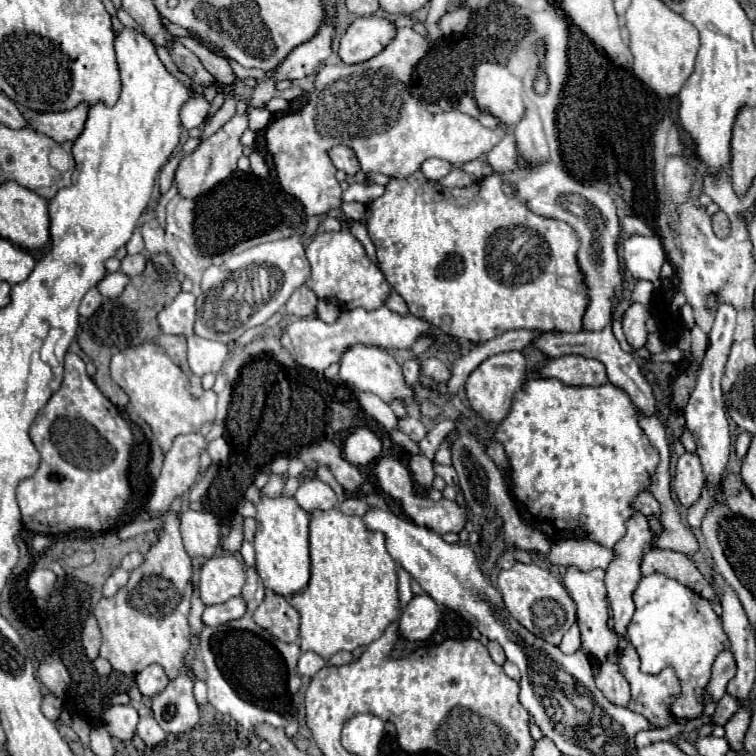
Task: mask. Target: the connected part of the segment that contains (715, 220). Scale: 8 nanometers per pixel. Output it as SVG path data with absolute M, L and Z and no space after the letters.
M722 211L714 213L714 215L712 215L712 227L714 227L714 233L716 233L720 239L728 237L728 235L730 235L730 221L728 221L726 213L722 213Z

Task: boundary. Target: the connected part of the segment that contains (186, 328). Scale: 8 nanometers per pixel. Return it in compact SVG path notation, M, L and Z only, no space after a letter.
M178 293L176 299L158 313L158 325L166 335L190 337L196 319L196 297L192 293Z

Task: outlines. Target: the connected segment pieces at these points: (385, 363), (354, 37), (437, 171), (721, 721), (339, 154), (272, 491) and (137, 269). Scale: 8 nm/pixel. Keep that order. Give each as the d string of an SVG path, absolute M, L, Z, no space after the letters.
M356 345L348 349L342 359L340 359L340 379L344 383L350 383L354 389L378 395L384 403L402 399L410 401L414 397L414 389L404 381L402 367L396 363L396 359L380 347L366 347L366 345Z
M358 17L340 39L340 59L348 65L372 59L394 39L396 31L396 25L384 17Z
M426 159L422 163L422 173L432 181L438 181L438 179L446 177L450 173L450 169L452 169L452 165L444 159Z
M724 695L718 705L716 705L716 711L712 715L712 723L716 725L726 725L726 721L738 711L738 701L732 697L732 695Z
M336 145L336 147L332 147L328 151L328 155L330 155L336 169L342 169L348 175L356 175L360 171L360 163L358 163L358 159L356 159L356 155L354 155L354 151L350 147Z
M270 473L270 477L268 477L268 483L264 485L264 495L270 495L270 497L276 497L276 495L280 495L282 493L282 489L284 489L284 483L286 483L286 479L288 479L288 475L286 473Z
M126 255L122 261L120 261L120 271L126 273L128 277L136 277L144 271L146 267L146 257L144 255Z

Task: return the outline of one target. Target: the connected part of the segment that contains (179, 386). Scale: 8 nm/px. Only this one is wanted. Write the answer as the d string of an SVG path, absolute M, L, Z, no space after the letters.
M142 343L128 347L112 357L110 363L110 375L116 385L124 389L124 393L130 397L125 408L128 419L132 422L136 419L150 425L154 437L160 443L162 453L168 453L172 447L172 441L180 433L196 433L200 427L208 421L214 421L216 417L216 393L204 391L200 399L190 397L188 391L188 377L182 373L182 369L164 353L160 345L154 343Z

